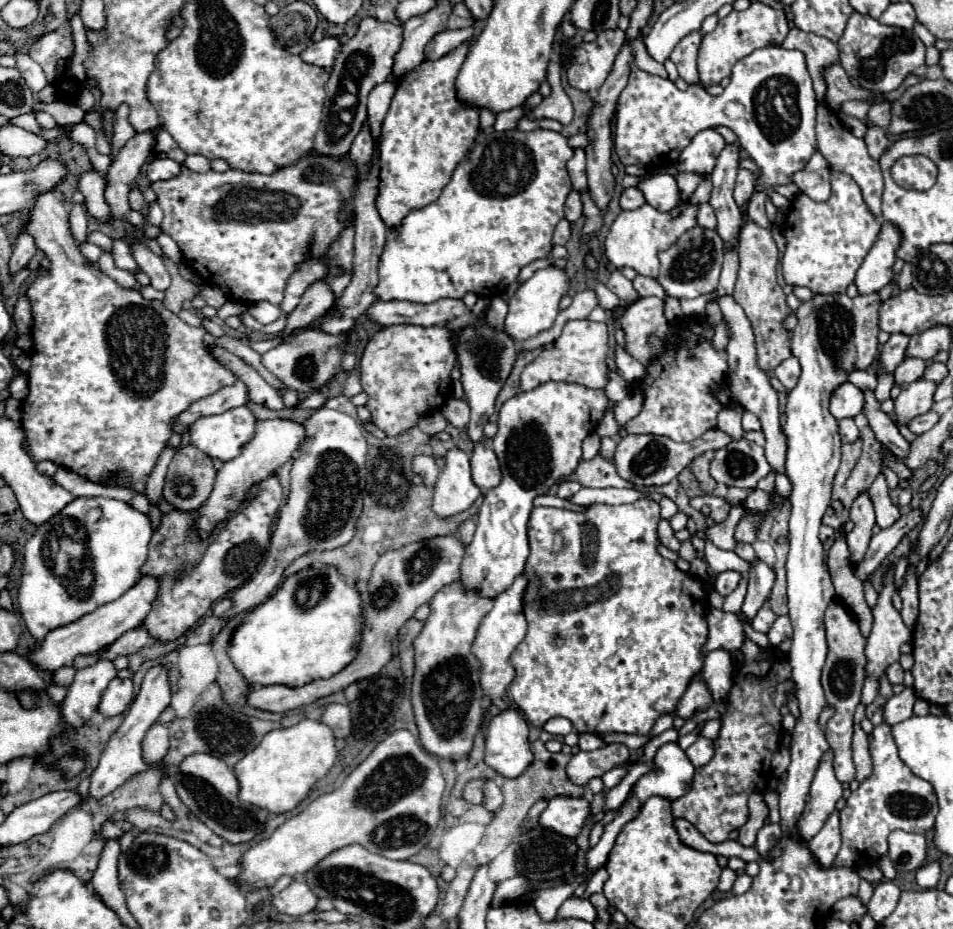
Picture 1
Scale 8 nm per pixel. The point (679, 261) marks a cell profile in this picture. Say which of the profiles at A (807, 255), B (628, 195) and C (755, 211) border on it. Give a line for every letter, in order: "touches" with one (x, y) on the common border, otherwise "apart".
A: apart
B: apart
C: apart

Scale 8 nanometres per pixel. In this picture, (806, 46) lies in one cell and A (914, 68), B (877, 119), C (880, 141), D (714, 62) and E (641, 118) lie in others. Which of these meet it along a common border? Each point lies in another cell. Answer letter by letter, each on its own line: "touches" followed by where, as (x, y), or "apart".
A: touches (838, 52)
B: apart
C: apart
D: touches (785, 36)
E: touches (806, 68)

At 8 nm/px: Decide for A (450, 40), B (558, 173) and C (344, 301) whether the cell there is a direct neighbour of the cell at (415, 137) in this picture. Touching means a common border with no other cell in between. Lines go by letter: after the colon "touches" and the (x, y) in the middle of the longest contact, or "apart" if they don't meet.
A: touches (447, 52)
B: touches (440, 191)
C: touches (377, 193)

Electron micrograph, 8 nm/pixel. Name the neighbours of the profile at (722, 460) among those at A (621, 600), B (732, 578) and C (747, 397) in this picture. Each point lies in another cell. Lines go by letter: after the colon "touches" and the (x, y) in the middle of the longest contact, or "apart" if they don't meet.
A: apart
B: apart
C: touches (766, 459)

